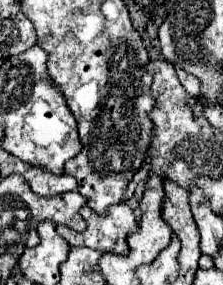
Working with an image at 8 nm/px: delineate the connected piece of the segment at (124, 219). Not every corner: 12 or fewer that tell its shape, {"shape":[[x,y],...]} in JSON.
{"shape":[[128,204],[108,216],[80,210],[88,228],[56,232],[70,246],[128,254],[126,236],[138,230]]}

